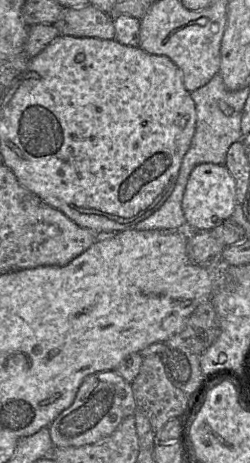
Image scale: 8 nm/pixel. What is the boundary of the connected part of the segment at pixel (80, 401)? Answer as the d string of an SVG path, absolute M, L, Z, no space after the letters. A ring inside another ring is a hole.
M115 370L87 376L79 386L73 403L48 426L54 447L81 447L111 435L128 416L134 415L136 402L131 383Z

